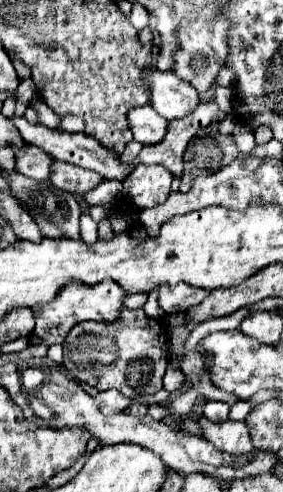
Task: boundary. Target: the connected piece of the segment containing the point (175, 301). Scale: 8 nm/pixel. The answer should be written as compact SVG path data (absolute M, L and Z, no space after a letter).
M184 282L176 284L176 288L172 288L168 284L158 286L158 302L166 314L184 312L186 306L194 306L194 304L202 302L202 298L206 298L206 296L208 296L208 290L194 288Z

